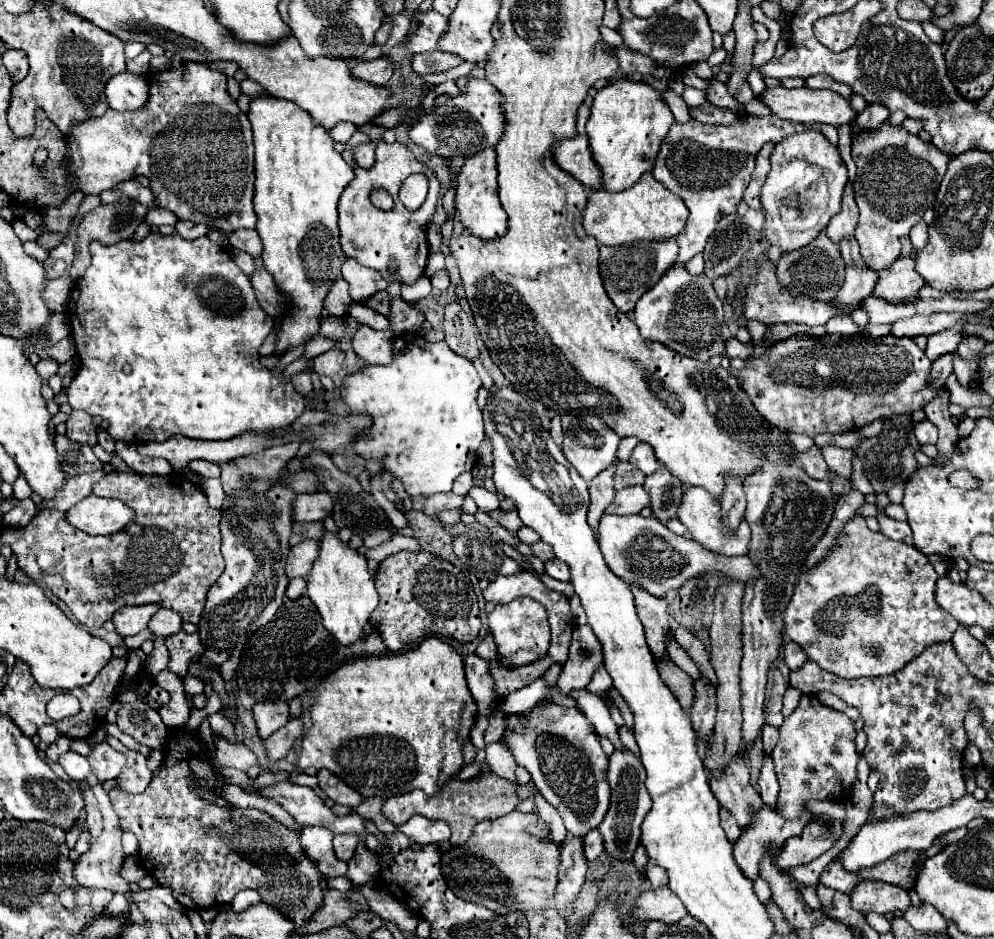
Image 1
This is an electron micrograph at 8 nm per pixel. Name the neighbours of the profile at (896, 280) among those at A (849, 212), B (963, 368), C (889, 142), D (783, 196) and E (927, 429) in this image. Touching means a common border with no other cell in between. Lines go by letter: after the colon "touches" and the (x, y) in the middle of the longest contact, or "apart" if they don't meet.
A: apart
B: apart
C: touches (890, 265)
D: apart
E: apart

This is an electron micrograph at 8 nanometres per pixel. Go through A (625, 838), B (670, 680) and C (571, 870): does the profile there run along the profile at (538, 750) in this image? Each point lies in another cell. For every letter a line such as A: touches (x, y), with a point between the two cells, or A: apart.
A: touches (609, 791)
B: apart
C: touches (575, 834)

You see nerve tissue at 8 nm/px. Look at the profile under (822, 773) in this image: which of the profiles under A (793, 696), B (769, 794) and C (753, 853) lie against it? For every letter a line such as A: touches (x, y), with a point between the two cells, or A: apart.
A: touches (796, 706)
B: touches (776, 780)
C: touches (789, 819)

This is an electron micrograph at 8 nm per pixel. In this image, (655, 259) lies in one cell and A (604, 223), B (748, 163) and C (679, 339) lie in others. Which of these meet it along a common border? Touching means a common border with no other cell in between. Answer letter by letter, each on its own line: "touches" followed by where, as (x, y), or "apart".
A: touches (636, 241)
B: touches (678, 249)
C: touches (653, 286)

